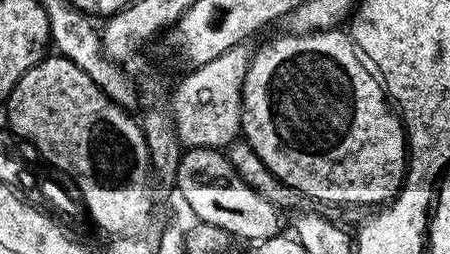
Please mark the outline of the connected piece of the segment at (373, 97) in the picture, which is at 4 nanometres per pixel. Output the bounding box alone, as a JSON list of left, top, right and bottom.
[241,28,407,206]

